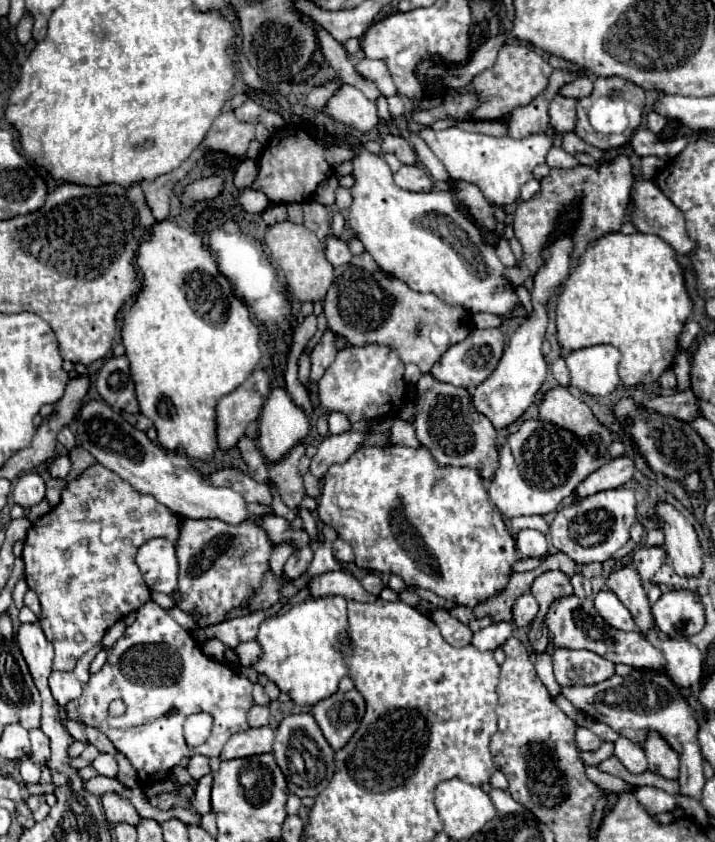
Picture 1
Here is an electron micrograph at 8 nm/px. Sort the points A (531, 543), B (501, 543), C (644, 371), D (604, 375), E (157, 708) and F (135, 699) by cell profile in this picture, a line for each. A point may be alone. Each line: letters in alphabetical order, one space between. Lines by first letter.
A
B
C
D
E F

